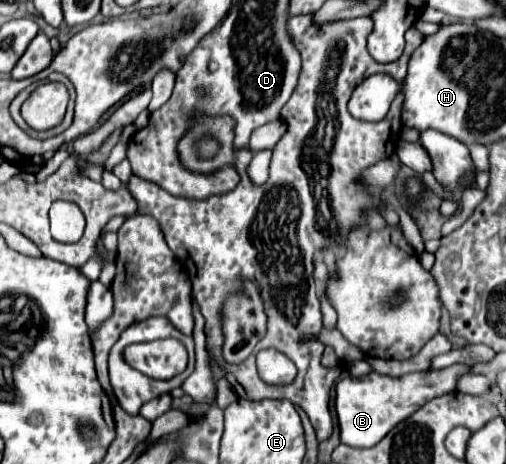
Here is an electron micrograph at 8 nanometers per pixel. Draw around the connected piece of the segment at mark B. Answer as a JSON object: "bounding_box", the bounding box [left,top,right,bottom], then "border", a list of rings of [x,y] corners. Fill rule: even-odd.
{"bounding_box":[335,364,467,448],"border":[[[453,364],[449,368],[411,372],[399,378],[383,376],[377,372],[369,372],[359,378],[343,376],[335,386],[335,410],[341,426],[341,442],[359,448],[375,446],[391,428],[417,412],[425,402],[457,390],[457,380],[467,372],[467,364]]]}

